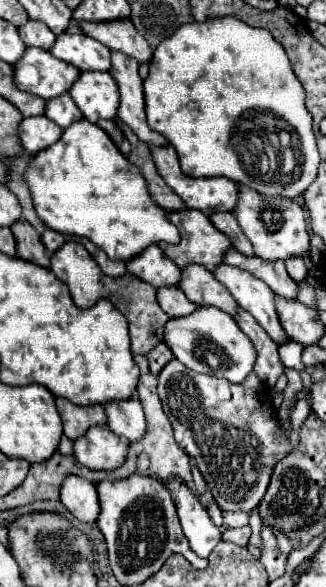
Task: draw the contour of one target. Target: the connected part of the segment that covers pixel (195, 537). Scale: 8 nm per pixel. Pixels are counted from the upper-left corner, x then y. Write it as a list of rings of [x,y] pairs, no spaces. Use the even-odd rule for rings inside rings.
[[[170,477],[170,481],[166,481],[164,485],[174,497],[182,529],[190,541],[192,551],[198,557],[208,557],[210,551],[220,543],[218,527],[212,523],[204,505],[184,481],[178,481],[178,477]]]

